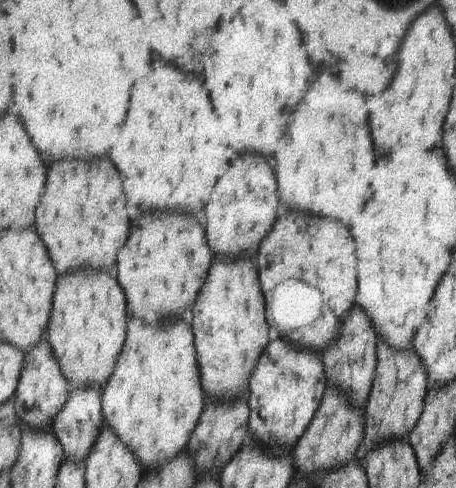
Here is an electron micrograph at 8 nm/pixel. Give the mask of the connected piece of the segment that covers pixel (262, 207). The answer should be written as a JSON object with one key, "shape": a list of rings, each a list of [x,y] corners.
{"shape":[[[243,154],[235,160],[225,176],[217,180],[217,188],[213,188],[213,200],[205,204],[207,214],[207,236],[213,252],[217,256],[235,256],[241,258],[249,250],[249,246],[263,242],[267,232],[273,228],[277,220],[279,192],[277,192],[277,176],[265,156],[259,154]]]}

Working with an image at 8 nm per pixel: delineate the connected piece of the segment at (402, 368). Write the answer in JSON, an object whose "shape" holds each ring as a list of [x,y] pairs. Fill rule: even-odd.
{"shape":[[[383,338],[377,341],[377,348],[379,348],[377,374],[366,406],[365,440],[356,455],[357,464],[361,464],[363,468],[373,448],[385,442],[409,439],[409,435],[417,428],[421,416],[424,415],[425,399],[428,396],[428,372],[415,349],[391,348]]]}

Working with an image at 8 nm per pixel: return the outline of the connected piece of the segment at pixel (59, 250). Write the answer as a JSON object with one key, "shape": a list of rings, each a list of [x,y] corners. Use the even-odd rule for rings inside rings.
{"shape":[[[109,156],[97,158],[97,160],[65,160],[57,162],[49,168],[49,186],[47,186],[47,200],[43,202],[41,208],[37,208],[37,228],[41,238],[45,240],[55,268],[59,274],[65,272],[75,272],[89,268],[103,268],[111,266],[117,258],[117,252],[125,246],[129,238],[129,212],[127,212],[127,196],[123,190],[121,174],[117,172],[115,164],[111,162]]]}

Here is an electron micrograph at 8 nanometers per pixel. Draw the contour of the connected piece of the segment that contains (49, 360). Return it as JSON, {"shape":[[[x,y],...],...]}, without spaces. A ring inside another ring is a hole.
{"shape":[[[46,336],[41,344],[37,344],[31,352],[26,352],[25,364],[15,396],[18,421],[23,427],[29,425],[29,428],[35,430],[53,429],[53,422],[70,400],[72,388],[73,385],[65,378],[64,372],[61,372],[60,360],[57,360],[52,344],[49,344]]]}

